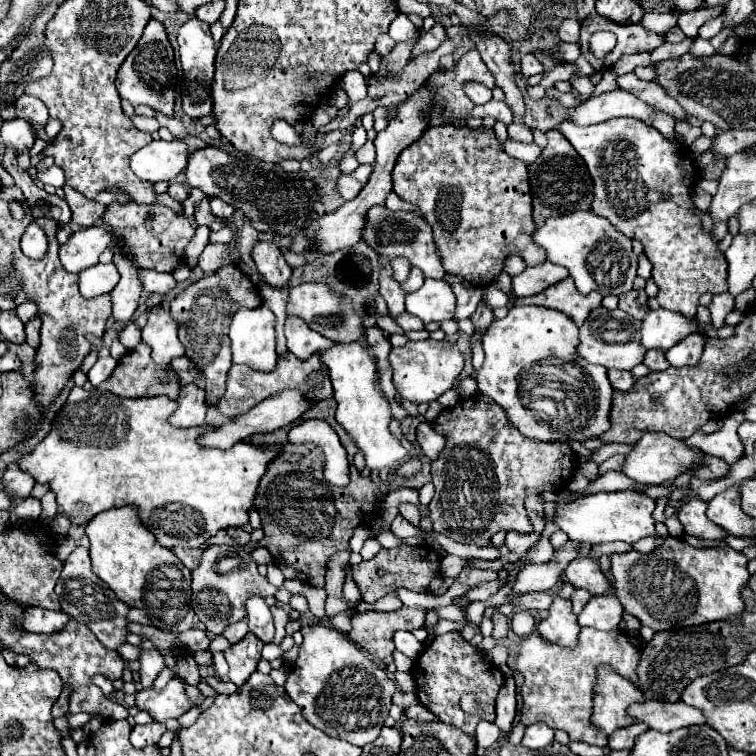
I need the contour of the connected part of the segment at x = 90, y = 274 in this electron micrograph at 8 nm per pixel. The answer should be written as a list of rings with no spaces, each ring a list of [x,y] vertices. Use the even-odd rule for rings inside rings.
[[[113,262],[95,264],[79,274],[79,290],[85,298],[109,294],[119,282],[119,272]]]

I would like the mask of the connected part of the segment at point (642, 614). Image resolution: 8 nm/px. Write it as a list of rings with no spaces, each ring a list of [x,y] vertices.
[[[667,536],[667,540],[649,554],[631,550],[613,554],[611,562],[615,578],[613,590],[625,612],[655,632],[707,624],[743,612],[739,592],[749,580],[749,560],[727,544],[717,548],[693,548],[681,538]]]

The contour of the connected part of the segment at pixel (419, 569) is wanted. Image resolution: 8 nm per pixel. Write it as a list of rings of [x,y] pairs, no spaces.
[[[401,546],[393,550],[381,550],[373,560],[361,562],[359,566],[351,568],[353,580],[357,582],[363,600],[373,604],[385,594],[397,590],[397,588],[407,588],[413,592],[425,592],[429,582],[439,576],[439,556],[435,558],[435,552],[429,546]]]

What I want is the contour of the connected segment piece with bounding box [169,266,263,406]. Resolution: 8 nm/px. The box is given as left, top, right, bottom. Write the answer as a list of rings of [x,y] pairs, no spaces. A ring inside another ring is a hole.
[[[225,266],[219,268],[213,276],[205,276],[201,280],[197,280],[195,284],[189,284],[183,292],[179,292],[173,300],[171,300],[171,316],[179,322],[179,340],[185,346],[185,356],[191,358],[191,362],[195,362],[199,366],[199,370],[203,372],[203,376],[207,378],[207,404],[215,406],[219,402],[219,398],[225,394],[225,380],[227,380],[227,372],[231,368],[231,340],[229,340],[229,322],[233,318],[233,314],[245,306],[245,308],[257,308],[263,304],[263,298],[259,294],[259,290],[249,282],[249,278],[237,270],[237,266]]]

